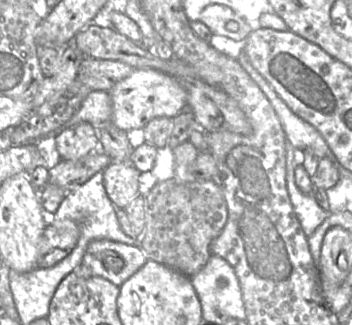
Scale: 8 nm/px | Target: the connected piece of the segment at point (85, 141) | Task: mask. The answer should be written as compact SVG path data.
M87 122L63 127L55 141L61 160L76 160L99 148L97 128Z

